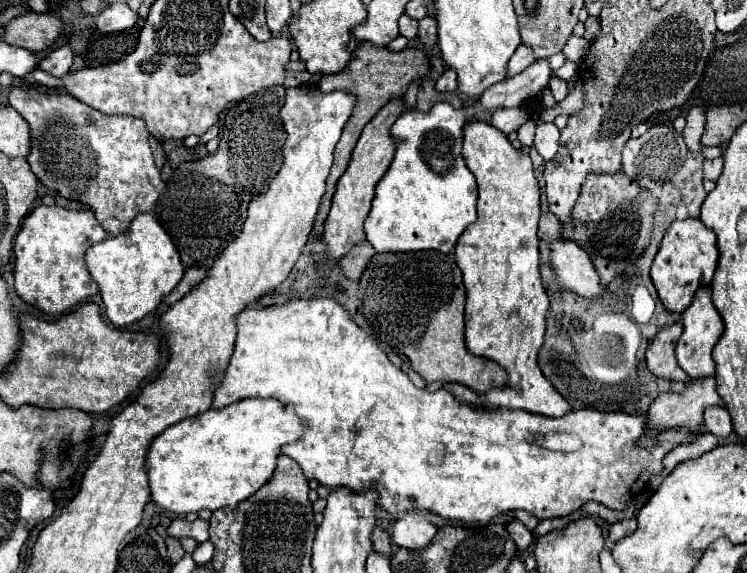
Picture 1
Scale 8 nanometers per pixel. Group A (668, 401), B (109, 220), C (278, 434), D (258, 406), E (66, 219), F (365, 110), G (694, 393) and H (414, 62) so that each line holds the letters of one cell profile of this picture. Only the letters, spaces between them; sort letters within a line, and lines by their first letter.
A G
B
C D
E
F H

